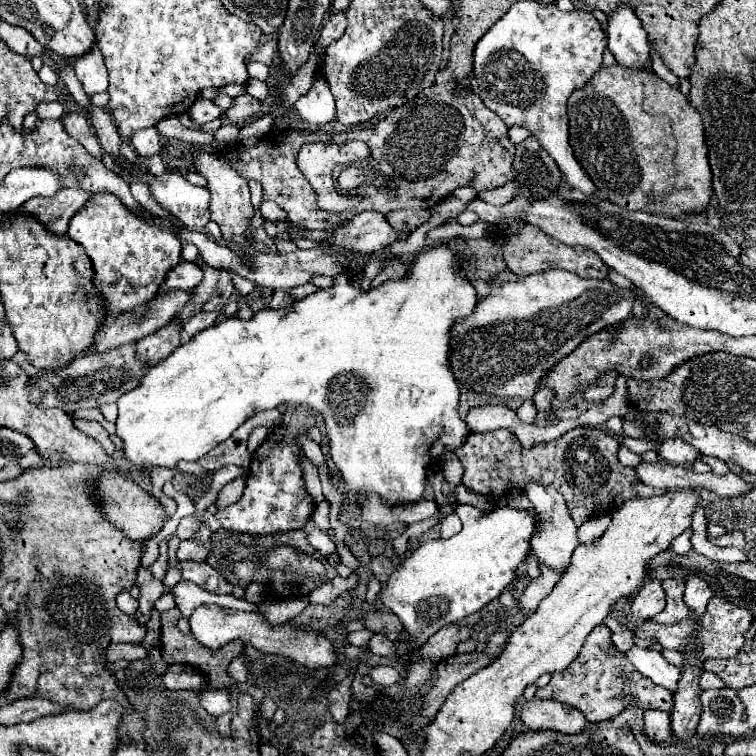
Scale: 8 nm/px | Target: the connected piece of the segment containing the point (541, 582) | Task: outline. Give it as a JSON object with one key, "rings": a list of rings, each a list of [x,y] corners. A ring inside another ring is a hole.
{"rings":[[[538,561],[538,569],[540,569],[540,577],[532,579],[530,585],[520,593],[518,597],[518,605],[524,613],[532,613],[536,611],[538,603],[548,595],[548,591],[552,591],[552,587],[560,581],[562,573],[560,571],[552,571],[548,567],[544,567],[544,563]]]}

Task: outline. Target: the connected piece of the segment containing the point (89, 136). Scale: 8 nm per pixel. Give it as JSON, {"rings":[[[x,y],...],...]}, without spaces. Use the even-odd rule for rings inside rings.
{"rings":[[[68,113],[62,117],[62,123],[64,123],[64,129],[76,137],[86,149],[90,155],[94,157],[102,157],[102,147],[96,139],[96,135],[92,133],[92,127],[88,123],[88,117],[86,113]]]}

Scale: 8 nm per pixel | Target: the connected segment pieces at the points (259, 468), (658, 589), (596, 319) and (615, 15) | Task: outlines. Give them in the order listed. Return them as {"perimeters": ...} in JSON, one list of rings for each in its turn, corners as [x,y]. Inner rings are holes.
{"perimeters":[[[[288,409],[284,413],[284,425],[276,427],[268,439],[258,447],[258,451],[252,455],[252,465],[246,479],[244,495],[238,503],[228,505],[224,509],[216,511],[216,519],[224,529],[248,533],[248,535],[272,535],[280,531],[290,529],[302,529],[314,509],[314,501],[308,495],[300,467],[296,463],[300,445],[298,435],[302,435],[304,427],[314,425],[314,417],[310,409]]],[[[654,579],[648,585],[644,585],[632,599],[632,617],[638,621],[648,621],[654,619],[654,615],[658,615],[660,611],[664,611],[664,607],[666,607],[666,593],[662,581]]],[[[562,269],[526,277],[502,273],[490,287],[490,295],[478,301],[474,313],[454,325],[450,365],[462,387],[522,399],[532,399],[540,377],[588,335],[628,319],[634,293],[642,299],[636,287],[630,291],[608,279],[580,279]]],[[[622,3],[608,15],[608,49],[614,53],[616,61],[624,67],[648,67],[650,47],[648,35],[640,25],[634,11]]]]}

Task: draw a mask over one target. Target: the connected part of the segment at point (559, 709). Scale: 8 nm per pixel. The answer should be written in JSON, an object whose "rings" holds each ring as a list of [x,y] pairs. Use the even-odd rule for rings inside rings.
{"rings":[[[532,699],[530,703],[524,703],[522,709],[522,721],[536,731],[556,731],[564,735],[578,735],[586,725],[586,717],[558,701],[542,701],[542,699]]]}

